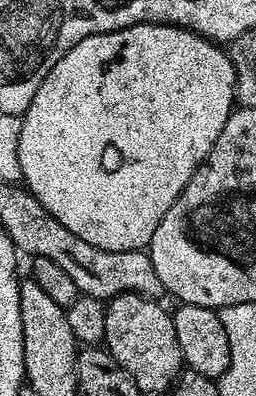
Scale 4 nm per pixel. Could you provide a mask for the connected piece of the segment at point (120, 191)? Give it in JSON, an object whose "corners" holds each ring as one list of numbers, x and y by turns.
{"corners":[[134,25,128,29,118,29,112,33,95,33,91,37,81,39,81,43,74,45,55,64,53,71,49,71,49,75,45,75,41,87,37,87,37,95,33,95,33,103,29,103,29,107,21,115,21,135,17,143,17,157,21,159,22,184,39,200,41,207,45,207,45,211,49,211,49,215,53,215,53,219,57,219,57,223,69,227,69,231,73,231,73,235,77,235,77,239,85,239,85,243,93,243,93,247,101,247,105,251,146,250,153,239,153,231,157,231,157,223,161,223,161,219,165,219,165,211,169,211,169,207,173,207,177,195,181,195,181,191,185,191,189,179,193,179,196,169,203,164,203,161,209,155,209,151,213,151,213,143,217,143,217,135,221,135,221,127,225,127,235,104,235,72,233,71,230,52,226,48,220,47,216,42,209,40,208,37,202,37,200,33,194,33,192,29,179,29,176,25]]}

